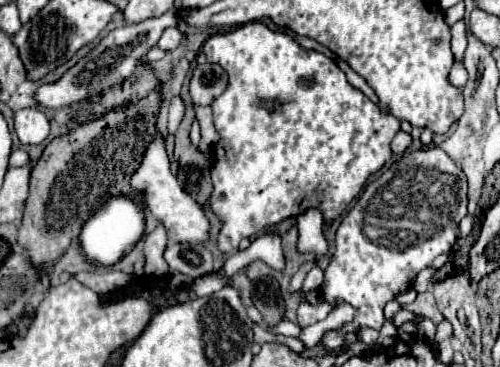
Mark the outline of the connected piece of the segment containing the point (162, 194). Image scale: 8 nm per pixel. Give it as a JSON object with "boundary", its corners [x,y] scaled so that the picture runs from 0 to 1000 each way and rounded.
{"boundary":[[[306,379],[286,422],[278,466],[262,482],[258,526],[286,526],[294,569],[330,613],[334,646],[354,662],[410,662],[418,657],[418,597],[406,564],[362,515],[350,477],[338,466],[338,428],[330,417],[330,395],[322,379]]]}

